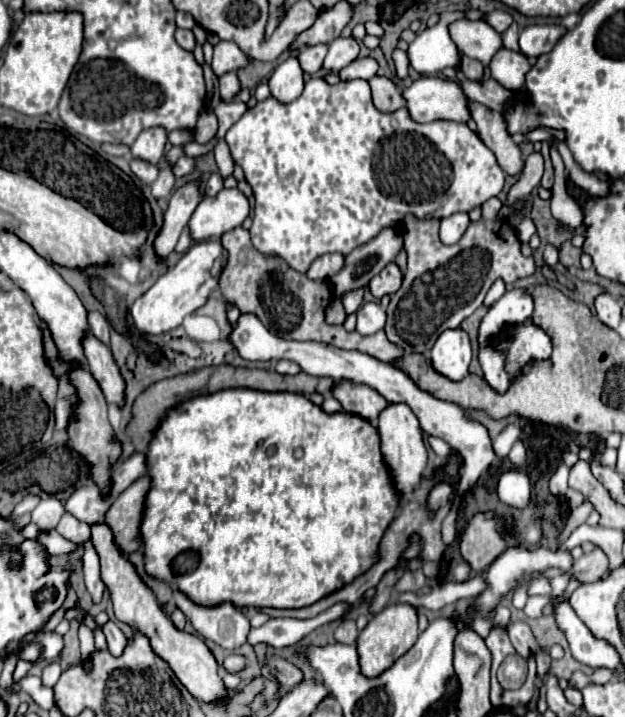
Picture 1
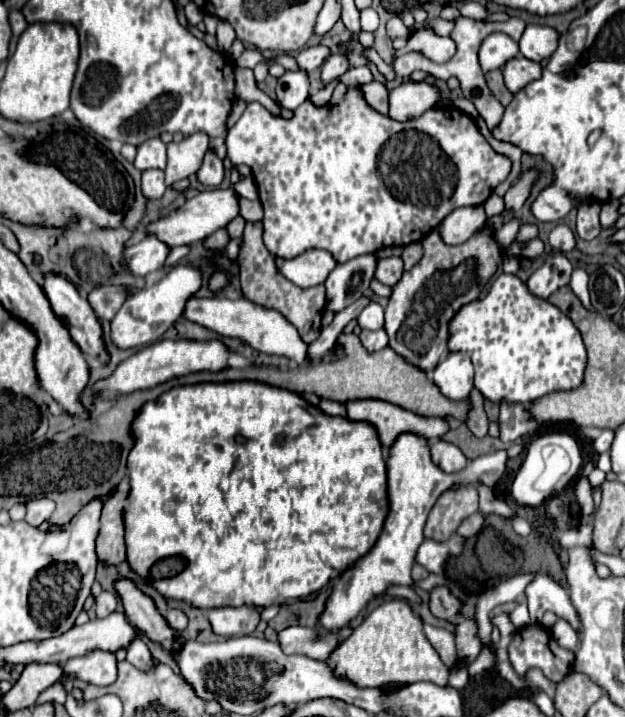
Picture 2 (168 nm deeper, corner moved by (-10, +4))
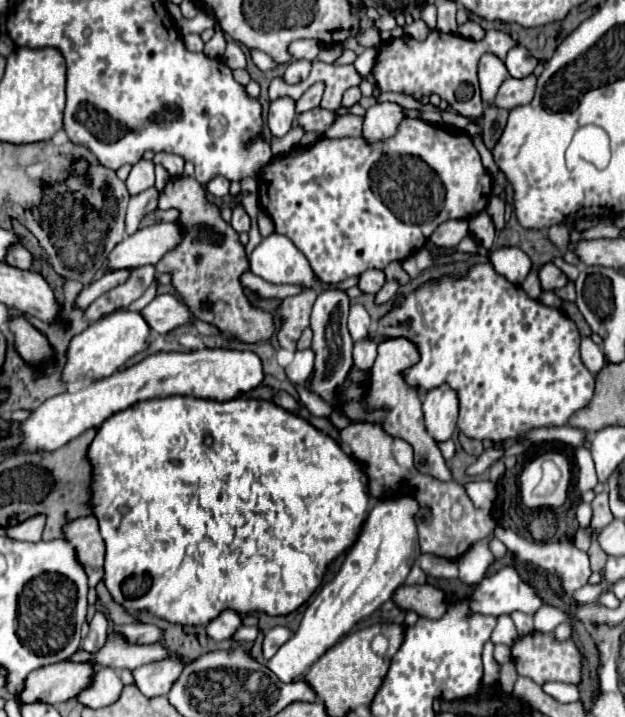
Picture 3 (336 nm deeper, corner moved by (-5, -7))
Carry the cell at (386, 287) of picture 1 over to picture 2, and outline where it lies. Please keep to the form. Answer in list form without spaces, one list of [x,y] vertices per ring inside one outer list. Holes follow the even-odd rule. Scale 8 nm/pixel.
[[[388,257],[388,259],[380,259],[380,261],[376,263],[374,277],[376,277],[380,283],[392,287],[392,285],[398,283],[398,279],[402,277],[402,273],[404,273],[404,263],[402,263],[402,259],[400,259],[400,257]]]

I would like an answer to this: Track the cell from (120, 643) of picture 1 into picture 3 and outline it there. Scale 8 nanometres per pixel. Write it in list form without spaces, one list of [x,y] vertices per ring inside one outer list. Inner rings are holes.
[[[173,658],[161,660],[161,662],[151,662],[151,664],[143,664],[139,668],[133,670],[133,678],[137,688],[145,694],[145,696],[161,696],[167,694],[171,684],[179,678],[183,670],[183,662],[177,662]]]

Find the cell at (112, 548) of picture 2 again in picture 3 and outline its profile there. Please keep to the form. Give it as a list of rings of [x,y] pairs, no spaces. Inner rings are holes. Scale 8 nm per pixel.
[[[85,516],[69,522],[63,532],[77,550],[77,560],[83,564],[89,576],[89,586],[95,588],[103,580],[105,566],[105,544],[99,532],[99,522],[95,516]]]

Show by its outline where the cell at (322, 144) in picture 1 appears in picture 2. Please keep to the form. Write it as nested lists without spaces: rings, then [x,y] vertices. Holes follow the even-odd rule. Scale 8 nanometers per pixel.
[[[348,89],[346,99],[340,105],[324,105],[324,107],[314,107],[310,101],[304,101],[304,105],[300,105],[294,111],[294,117],[290,121],[282,119],[282,117],[274,117],[270,111],[266,111],[260,103],[248,103],[246,111],[242,113],[242,117],[236,121],[236,125],[228,131],[226,137],[226,145],[228,145],[228,159],[234,165],[248,165],[252,169],[256,187],[260,191],[260,201],[264,209],[262,224],[264,228],[263,239],[268,247],[268,251],[272,255],[280,255],[280,257],[296,257],[308,249],[324,249],[328,253],[332,253],[332,257],[336,259],[336,263],[346,263],[354,257],[366,255],[366,253],[374,253],[378,249],[384,247],[406,247],[410,243],[418,243],[422,241],[434,227],[438,227],[442,223],[442,219],[452,213],[458,207],[464,205],[482,205],[494,191],[494,187],[498,183],[502,183],[508,173],[512,163],[508,161],[508,157],[500,157],[490,143],[484,139],[484,135],[478,131],[476,123],[462,111],[458,111],[456,107],[444,107],[444,109],[428,109],[424,115],[406,121],[406,123],[398,123],[392,121],[388,115],[380,115],[374,109],[368,109],[368,105],[364,105],[364,97],[360,93],[360,89]]]

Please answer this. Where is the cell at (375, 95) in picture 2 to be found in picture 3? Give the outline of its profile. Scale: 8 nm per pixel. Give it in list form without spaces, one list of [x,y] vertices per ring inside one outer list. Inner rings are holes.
[[[341,116],[327,132],[325,136],[329,138],[341,138],[341,136],[361,136],[363,132],[363,116]]]

